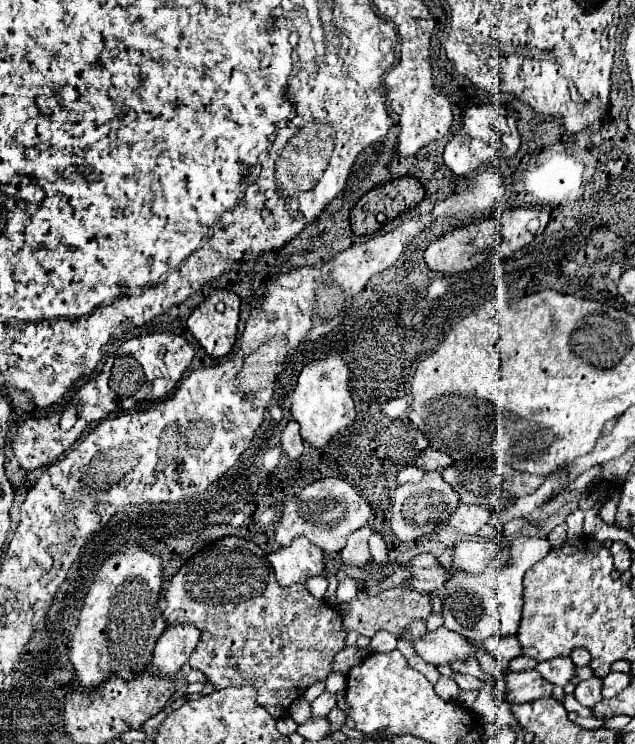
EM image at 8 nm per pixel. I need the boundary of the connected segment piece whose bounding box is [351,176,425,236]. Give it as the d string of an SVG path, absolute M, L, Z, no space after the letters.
M397 178L369 190L351 210L351 230L357 236L375 234L379 224L375 216L381 212L387 220L415 208L425 198L425 190L415 178Z

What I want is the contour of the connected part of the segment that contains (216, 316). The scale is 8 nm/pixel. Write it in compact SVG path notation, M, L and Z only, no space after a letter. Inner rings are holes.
M215 290L189 316L187 328L211 358L227 356L235 346L239 324L239 296Z

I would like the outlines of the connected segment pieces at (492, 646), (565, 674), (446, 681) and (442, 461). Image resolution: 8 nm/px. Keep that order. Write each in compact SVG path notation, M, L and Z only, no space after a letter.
M509 636L509 638L489 638L489 640L485 640L483 646L497 660L501 660L501 658L517 658L517 656L523 654L521 644L517 642L515 636Z
M551 658L547 662L539 662L537 670L545 680L557 686L567 686L575 676L577 666L573 664L571 658Z
M441 676L439 682L435 684L435 692L437 692L443 700L447 700L447 702L457 702L457 700L459 700L459 692L461 692L461 688L457 686L455 680Z
M427 448L415 462L421 470L443 470L443 468L449 468L453 464L453 458L447 456L445 452L439 452L439 450L433 450L433 448Z

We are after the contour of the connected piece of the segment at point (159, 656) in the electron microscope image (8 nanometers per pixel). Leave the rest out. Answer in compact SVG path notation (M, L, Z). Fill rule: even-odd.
M177 624L173 628L165 628L153 650L153 666L157 666L163 676L177 674L181 666L189 662L189 656L197 648L197 642L199 630L195 626Z

